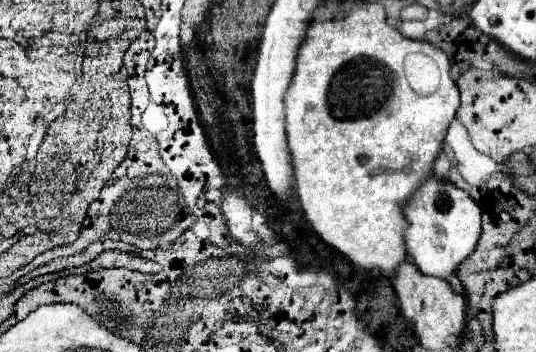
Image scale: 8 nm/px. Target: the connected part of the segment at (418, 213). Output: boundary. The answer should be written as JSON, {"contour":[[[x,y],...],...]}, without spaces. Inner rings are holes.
{"contour":[[[435,174],[427,176],[415,194],[403,204],[403,216],[407,218],[405,246],[423,274],[451,280],[459,264],[475,250],[481,232],[481,208],[473,198],[459,190],[449,180],[441,180]]]}

